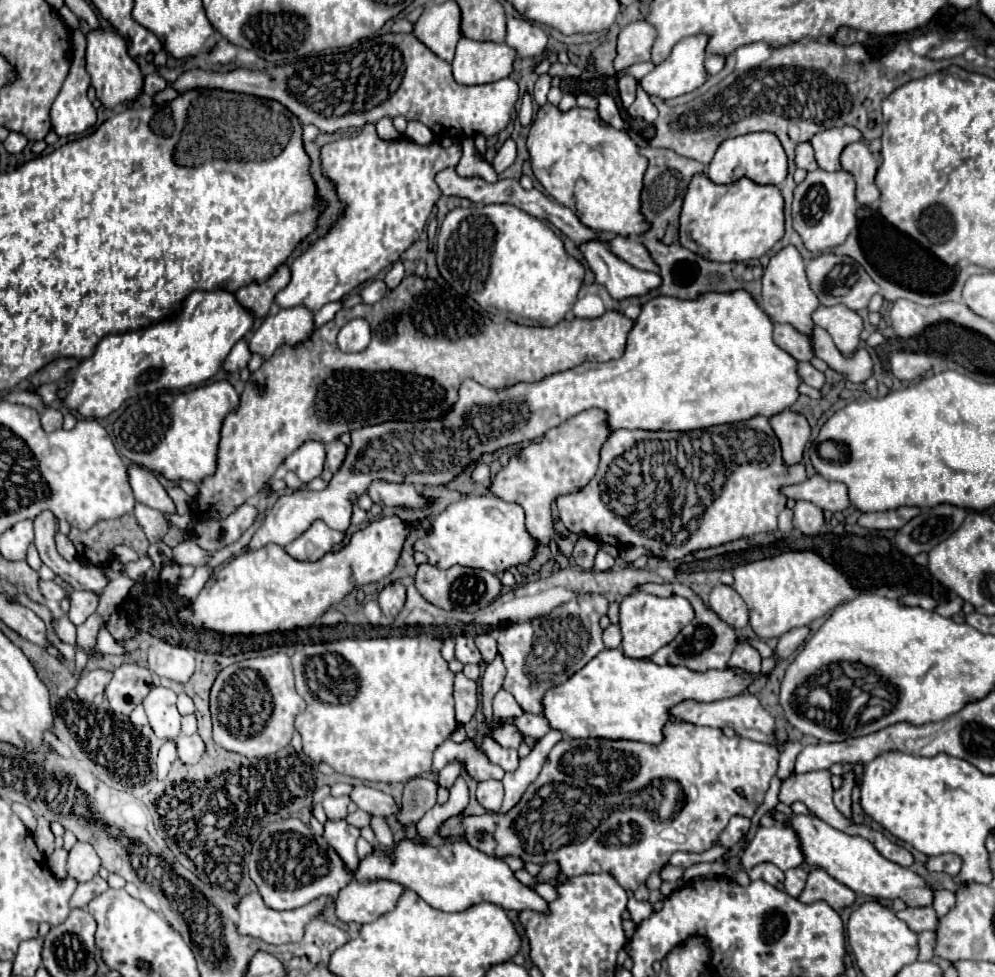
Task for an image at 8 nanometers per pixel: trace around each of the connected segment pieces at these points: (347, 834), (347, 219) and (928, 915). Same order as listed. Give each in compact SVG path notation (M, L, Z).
M346 820L342 822L326 822L324 838L326 842L336 850L336 854L342 858L344 868L348 872L354 872L358 868L358 854L356 854L356 840L360 838L360 830L354 826L348 826Z
M372 124L364 126L356 138L342 138L322 146L324 174L336 182L338 196L348 204L348 210L324 238L294 260L290 284L274 298L278 308L304 306L316 312L328 302L342 300L342 296L400 260L422 234L434 204L442 196L434 182L436 172L456 166L460 156L462 148L458 144L450 148L420 146L408 138L384 142L376 136Z
M906 908L906 910L902 910L902 912L898 912L898 918L900 920L904 920L906 924L908 924L908 928L912 930L912 932L924 932L924 930L938 930L938 916L936 916L936 912L934 912L934 908L918 908L918 910L910 910L910 908Z

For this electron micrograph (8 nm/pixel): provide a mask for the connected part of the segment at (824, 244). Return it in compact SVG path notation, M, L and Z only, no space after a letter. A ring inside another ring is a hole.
M814 170L808 172L806 180L796 186L794 202L792 202L792 218L794 230L802 236L804 246L810 252L824 252L828 248L840 246L846 236L856 228L856 198L854 198L854 178L846 170L826 172Z

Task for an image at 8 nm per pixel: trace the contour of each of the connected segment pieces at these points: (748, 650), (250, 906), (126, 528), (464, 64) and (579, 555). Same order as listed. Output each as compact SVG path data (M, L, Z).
M738 644L734 648L732 658L730 658L730 666L732 668L740 668L740 670L744 670L748 674L760 672L760 662L762 662L760 654L752 646L748 646L748 644Z
M248 892L244 894L240 900L238 900L238 922L236 922L236 930L240 934L246 934L246 936L254 936L254 938L260 938L268 944L286 944L286 942L298 942L304 934L304 926L314 918L318 916L328 904L332 902L332 898L328 896L320 896L318 900L312 900L310 904L302 906L302 908L296 908L296 910L286 910L286 912L278 912L278 910L270 910L264 902L262 902L262 896L258 892Z
M126 514L126 516L116 518L116 520L100 522L86 532L72 528L70 540L76 544L80 542L82 546L92 548L96 554L104 554L104 560L112 558L110 550L116 544L126 544L132 550L136 550L140 556L146 556L146 548L148 548L148 540L146 540L142 528L138 526L138 522L132 514Z
M460 38L456 46L456 56L452 60L452 74L454 80L462 86L496 82L512 72L514 60L514 50L504 42L494 44Z
M580 538L576 542L574 550L572 550L572 558L574 558L574 562L582 570L590 572L594 568L594 556L596 556L596 552L598 552L598 542L594 542L592 538Z

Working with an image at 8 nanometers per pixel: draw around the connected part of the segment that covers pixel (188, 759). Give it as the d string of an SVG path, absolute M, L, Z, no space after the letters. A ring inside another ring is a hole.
M192 734L192 736L176 736L174 738L176 742L176 750L178 750L178 758L184 762L184 764L196 764L200 760L200 756L204 754L204 742L198 734Z

